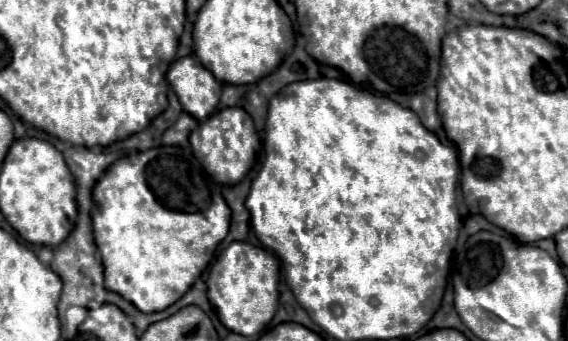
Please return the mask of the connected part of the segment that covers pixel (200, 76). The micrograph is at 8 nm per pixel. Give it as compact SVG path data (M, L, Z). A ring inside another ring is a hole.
M193 55L177 59L167 71L167 81L183 109L195 119L203 121L215 111L223 85Z

